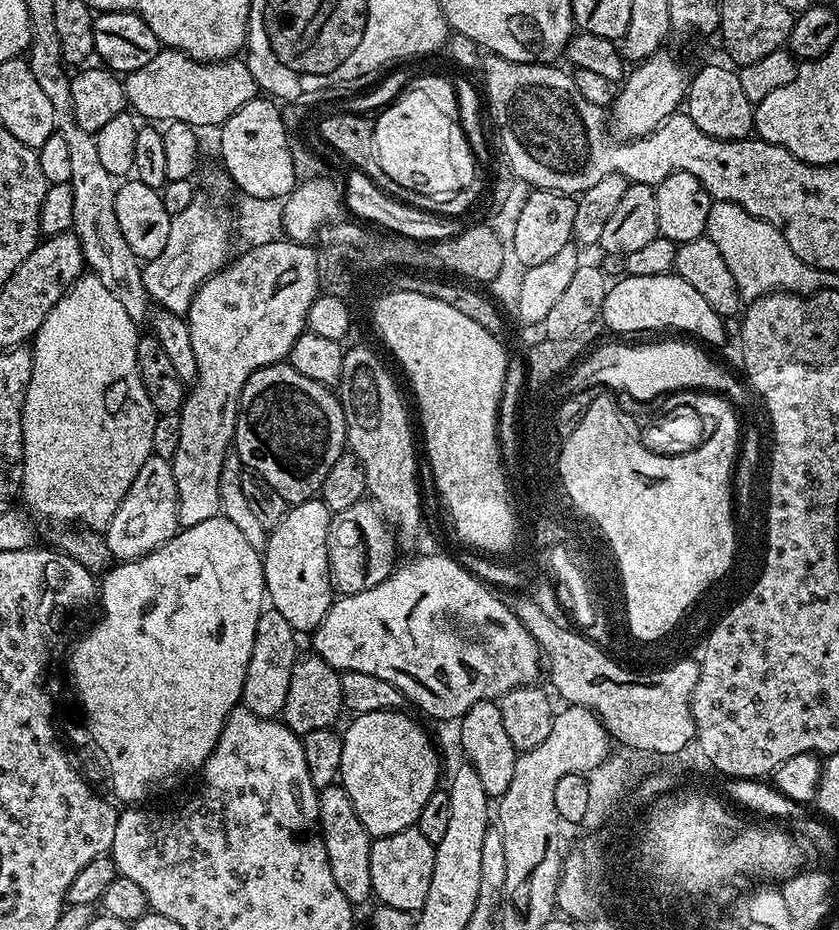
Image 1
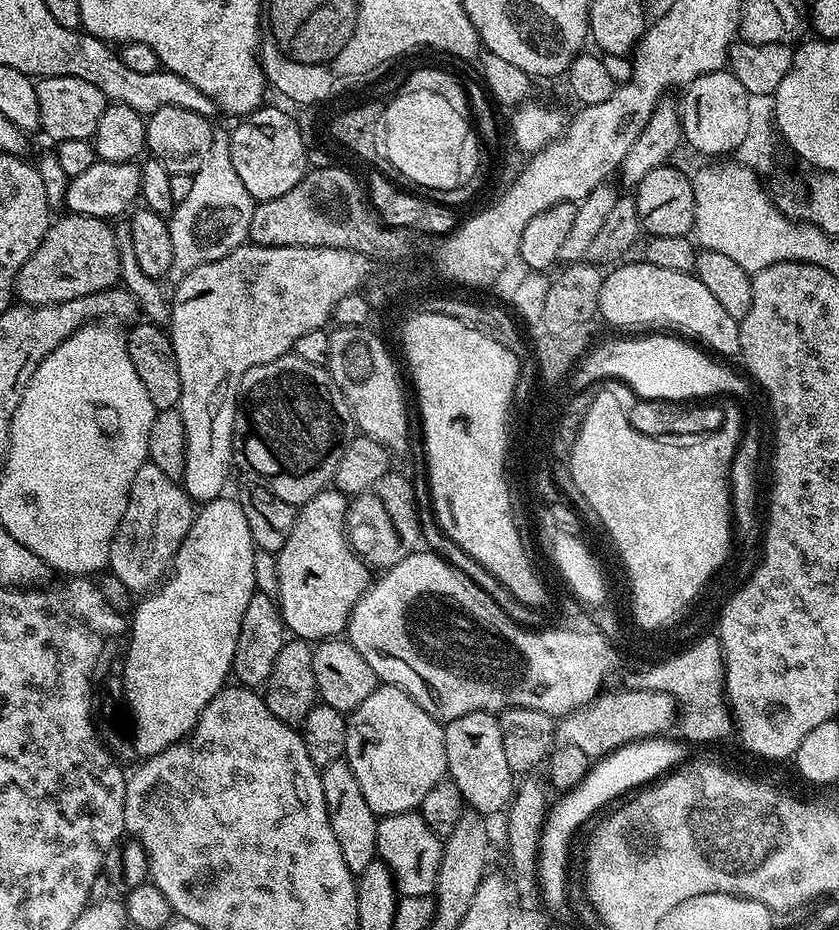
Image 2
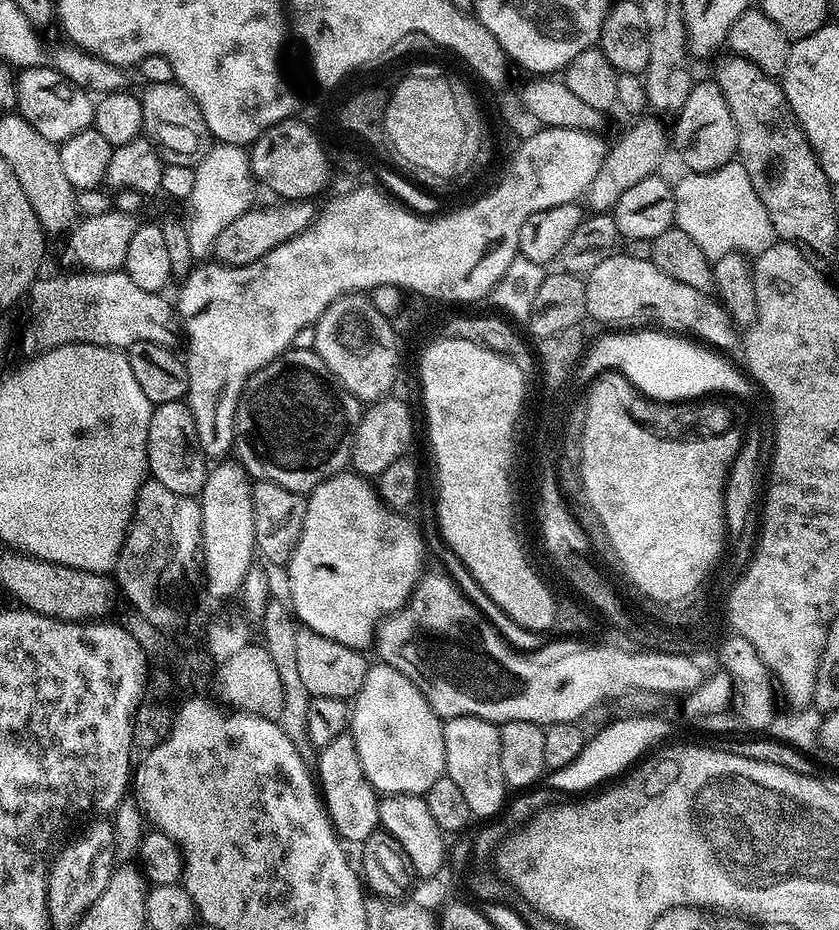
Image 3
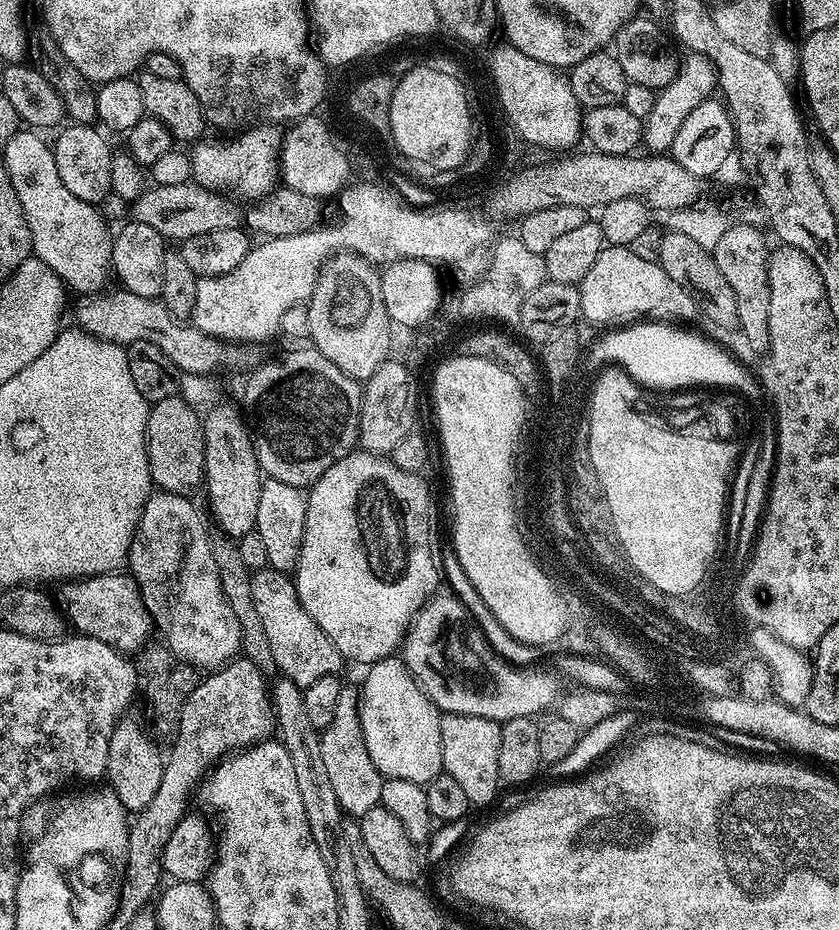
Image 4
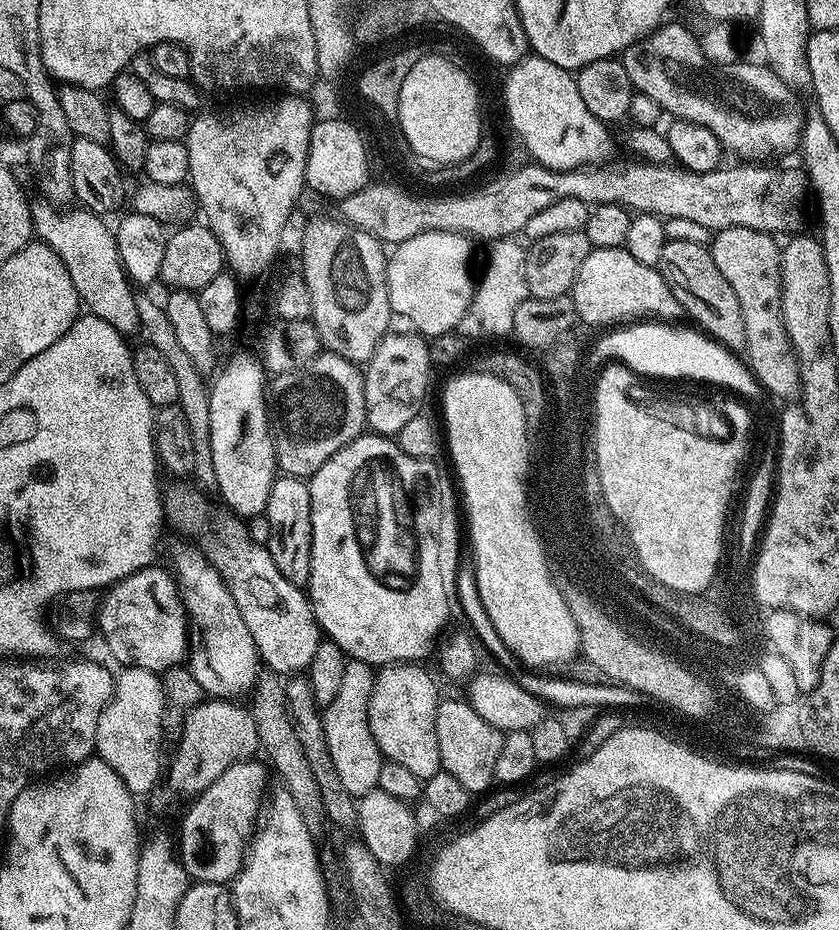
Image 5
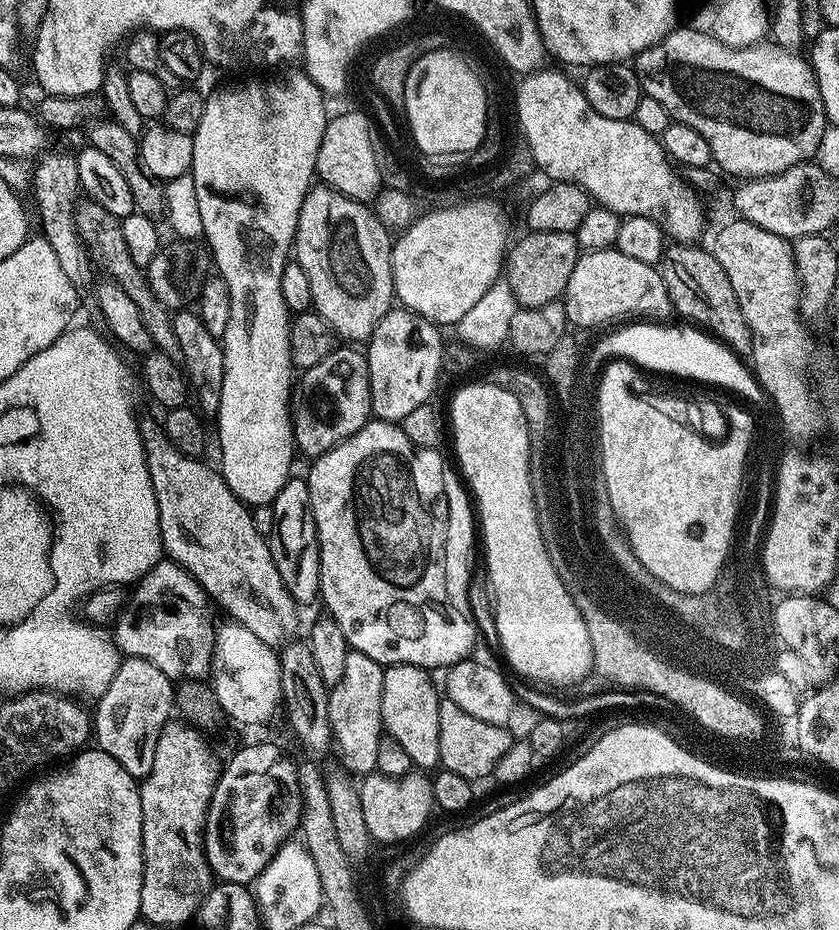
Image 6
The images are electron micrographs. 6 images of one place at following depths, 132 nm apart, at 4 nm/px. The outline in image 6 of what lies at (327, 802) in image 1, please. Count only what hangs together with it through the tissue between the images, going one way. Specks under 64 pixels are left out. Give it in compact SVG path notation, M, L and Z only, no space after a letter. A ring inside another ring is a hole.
M348 651L342 678L331 685L328 693L328 717L334 748L340 751L339 763L345 772L363 778L376 771L378 742L382 735L382 678L385 665L361 652Z

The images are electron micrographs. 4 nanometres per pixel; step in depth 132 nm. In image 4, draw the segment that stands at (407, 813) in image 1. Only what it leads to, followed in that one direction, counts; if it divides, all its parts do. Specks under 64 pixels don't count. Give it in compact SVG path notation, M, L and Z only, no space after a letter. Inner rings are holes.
M393 654L377 664L371 665L364 676L364 685L359 685L360 721L362 738L366 738L366 750L370 750L370 762L378 766L380 775L385 778L406 778L427 786L438 773L444 771L442 762L442 715L434 701L420 689L420 683L412 677L399 655Z

